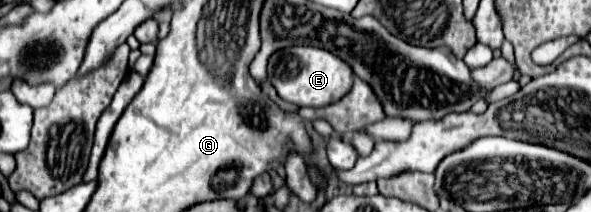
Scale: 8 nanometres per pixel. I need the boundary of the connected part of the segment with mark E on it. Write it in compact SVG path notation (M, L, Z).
M292 45L272 53L268 59L268 81L274 85L278 95L298 107L326 107L342 99L352 87L352 69L342 59L334 57L326 49Z

